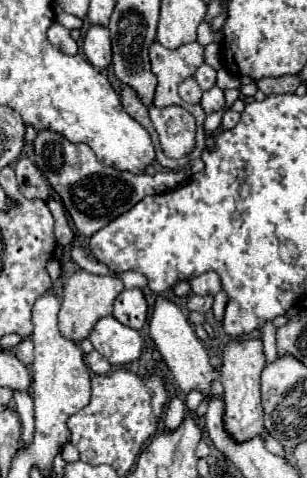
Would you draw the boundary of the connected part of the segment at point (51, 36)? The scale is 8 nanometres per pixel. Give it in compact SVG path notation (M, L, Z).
M54 24L50 30L48 30L48 40L52 46L56 46L58 50L62 50L64 54L72 56L78 52L78 44L76 40L70 36L70 30L66 30L64 26L60 24Z

